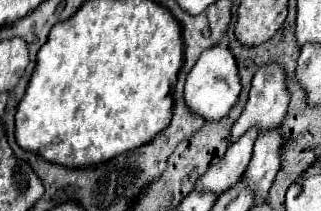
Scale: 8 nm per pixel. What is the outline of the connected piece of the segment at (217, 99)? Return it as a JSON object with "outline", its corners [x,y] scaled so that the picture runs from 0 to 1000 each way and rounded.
{"outline":[[[667,213],[667,223],[648,223],[623,261],[617,299],[598,318],[573,403],[573,469],[579,469],[579,498],[598,517],[598,536],[629,545],[642,573],[679,573],[741,479],[748,422],[754,412],[741,365],[741,308],[723,242],[704,213]]]}

